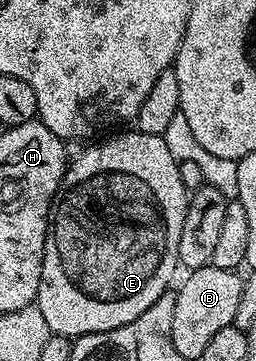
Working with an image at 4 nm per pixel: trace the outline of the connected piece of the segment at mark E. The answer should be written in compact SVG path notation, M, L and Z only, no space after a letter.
M130 130L119 131L114 134L119 136L111 135L94 142L99 144L83 147L82 153L69 161L62 177L62 186L52 209L50 230L46 234L36 301L40 314L44 314L44 322L48 322L55 336L77 338L107 332L132 322L132 318L140 318L160 294L168 291L174 271L179 271L180 230L184 230L188 199L188 189L180 182L180 161L172 158L161 136L126 131Z

